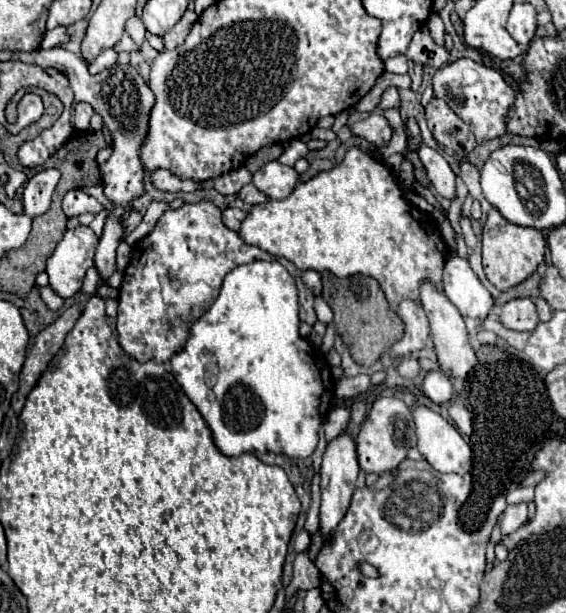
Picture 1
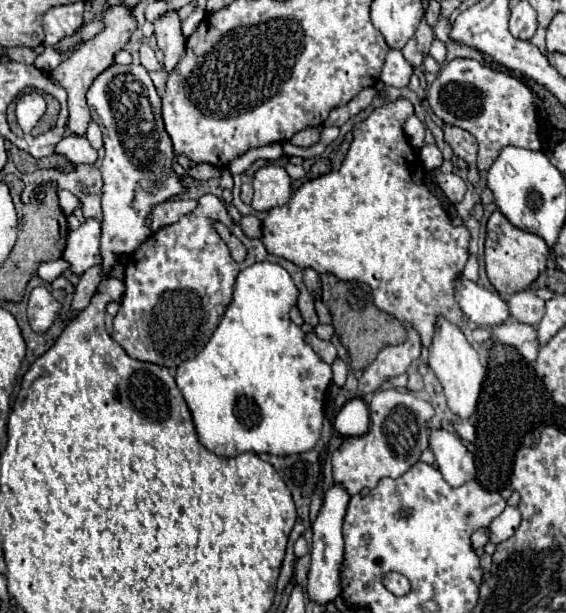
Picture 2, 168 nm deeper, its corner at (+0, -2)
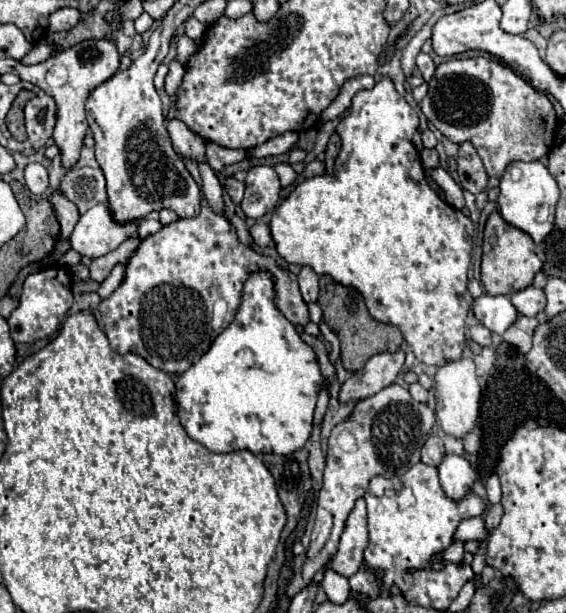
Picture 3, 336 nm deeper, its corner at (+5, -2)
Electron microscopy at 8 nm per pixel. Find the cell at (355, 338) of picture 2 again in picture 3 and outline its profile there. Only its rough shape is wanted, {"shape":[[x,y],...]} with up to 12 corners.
{"shape":[[320,276],[318,304],[356,372],[404,338],[374,320],[358,290]]}

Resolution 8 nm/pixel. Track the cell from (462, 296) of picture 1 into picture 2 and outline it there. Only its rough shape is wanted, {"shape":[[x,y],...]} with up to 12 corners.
{"shape":[[469,280],[455,298],[465,316],[493,328],[511,316],[507,302]]}

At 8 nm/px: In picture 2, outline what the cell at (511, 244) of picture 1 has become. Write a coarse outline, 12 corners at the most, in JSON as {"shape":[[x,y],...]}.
{"shape":[[499,210],[487,222],[485,266],[499,294],[531,286],[545,270],[543,238]]}

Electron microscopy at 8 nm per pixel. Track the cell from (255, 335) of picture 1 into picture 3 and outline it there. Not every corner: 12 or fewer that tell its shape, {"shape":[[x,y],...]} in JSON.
{"shape":[[256,270],[176,380],[210,452],[292,454],[312,436],[314,350]]}

